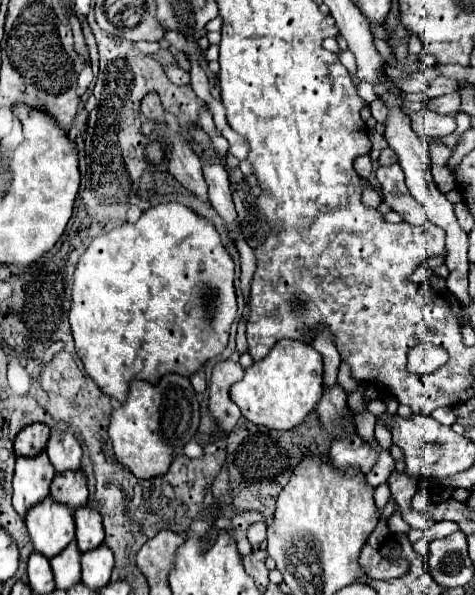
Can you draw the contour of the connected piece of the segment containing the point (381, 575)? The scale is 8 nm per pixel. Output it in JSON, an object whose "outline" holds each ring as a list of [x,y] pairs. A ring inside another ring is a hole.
{"outline":[[[368,543],[360,551],[360,569],[372,579],[390,579],[400,577],[408,569],[408,561],[404,559],[386,559],[378,553],[378,549],[370,547]]]}

